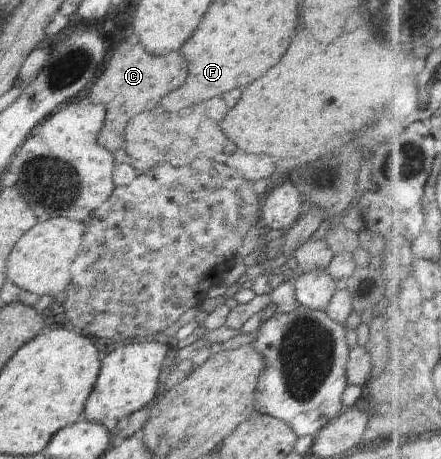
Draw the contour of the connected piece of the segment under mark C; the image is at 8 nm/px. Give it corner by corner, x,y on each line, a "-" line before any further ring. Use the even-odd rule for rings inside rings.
125,40
118,45
104,68
108,70
104,70
102,76
87,89
87,94
91,103
101,104
105,108
105,119
102,130
98,133
98,144
108,152
115,153
120,148
125,148
126,140
122,138
122,132
128,120
134,114
152,110
162,96
166,96
170,90
180,88
188,74
188,64
180,52
156,56
146,52
140,42
129,44

